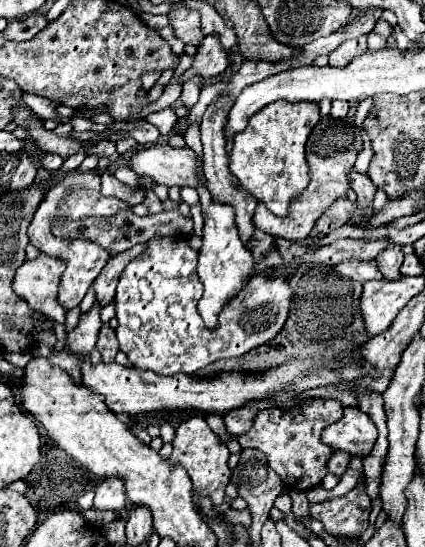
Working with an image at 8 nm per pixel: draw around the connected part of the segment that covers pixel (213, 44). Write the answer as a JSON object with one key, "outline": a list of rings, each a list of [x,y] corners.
{"outline":[[[206,35],[204,43],[200,45],[192,67],[178,77],[178,83],[186,83],[192,77],[216,77],[228,67],[228,53],[224,51],[218,35]]]}

